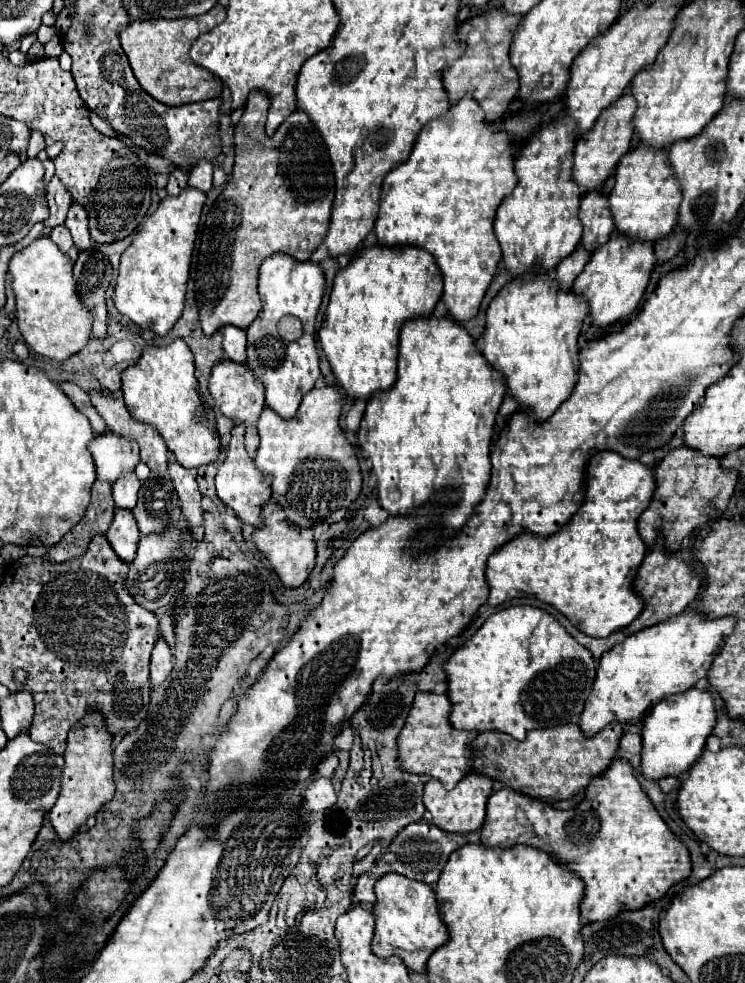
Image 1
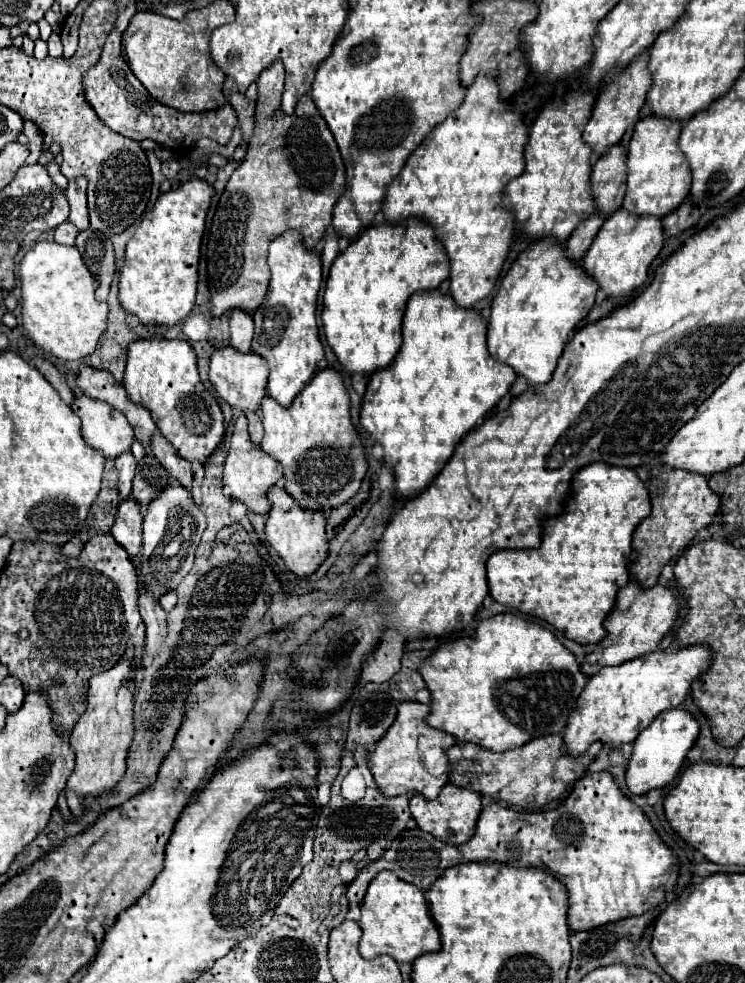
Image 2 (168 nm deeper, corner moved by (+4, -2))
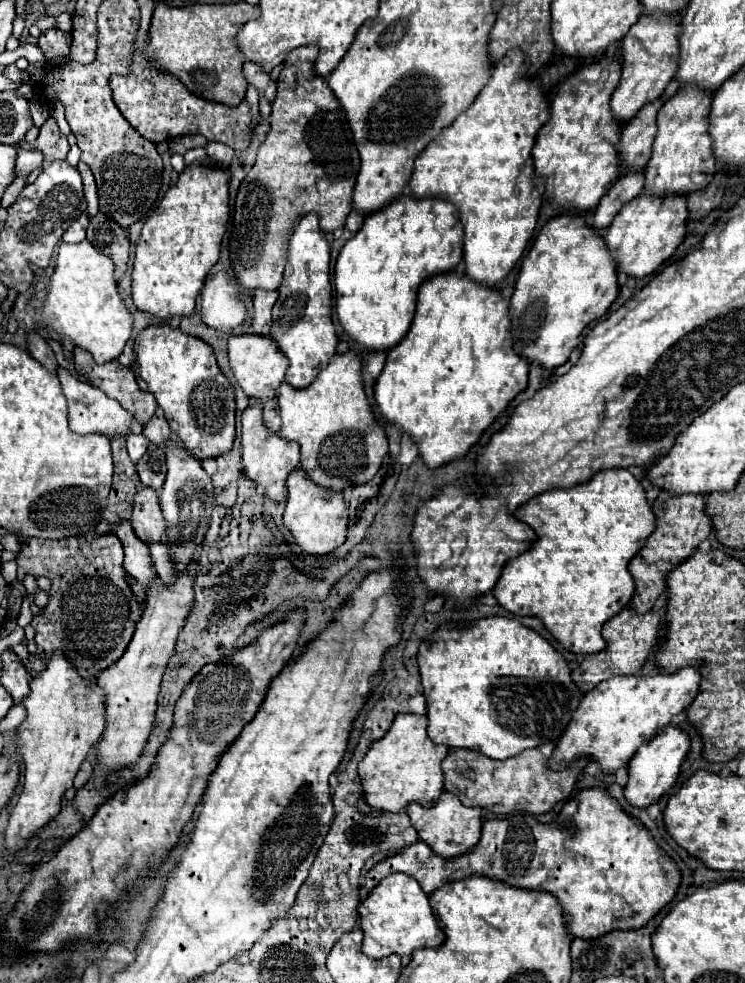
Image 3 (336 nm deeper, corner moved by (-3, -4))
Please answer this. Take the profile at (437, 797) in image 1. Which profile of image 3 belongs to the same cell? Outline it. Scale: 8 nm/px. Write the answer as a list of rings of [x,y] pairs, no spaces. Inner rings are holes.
[[[443,791],[439,801],[435,805],[431,805],[431,807],[423,807],[419,803],[411,803],[407,807],[407,813],[411,817],[413,827],[419,833],[419,839],[425,841],[437,855],[443,855],[445,859],[459,857],[459,855],[471,851],[479,843],[481,825],[483,825],[481,807],[465,807],[449,791]]]

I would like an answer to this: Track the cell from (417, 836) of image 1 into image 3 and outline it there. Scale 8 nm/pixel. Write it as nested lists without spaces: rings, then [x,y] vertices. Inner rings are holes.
[[[601,787],[583,789],[577,795],[577,801],[579,805],[573,815],[555,819],[551,823],[539,823],[529,815],[489,819],[483,823],[481,841],[477,843],[477,847],[471,853],[465,853],[453,859],[443,859],[427,843],[417,841],[401,849],[399,853],[383,859],[381,863],[377,863],[367,873],[363,889],[369,893],[383,877],[387,877],[389,873],[401,871],[401,873],[415,877],[421,889],[427,895],[431,895],[443,883],[457,881],[457,879],[477,873],[477,875],[485,875],[491,879],[505,881],[507,885],[513,885],[513,887],[551,891],[563,905],[565,927],[573,937],[595,939],[613,929],[643,927],[655,913],[659,913],[665,905],[673,901],[677,887],[681,883],[681,871],[677,869],[677,863],[659,847],[651,831],[637,817],[621,809],[619,801],[613,799],[607,789],[601,789]]]

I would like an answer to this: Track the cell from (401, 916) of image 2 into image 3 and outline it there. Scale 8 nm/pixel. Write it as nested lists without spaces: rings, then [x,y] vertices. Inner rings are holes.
[[[403,873],[387,875],[359,905],[363,937],[363,953],[373,959],[395,955],[411,955],[419,947],[439,947],[445,941],[445,933],[437,925],[427,895],[419,887],[417,879]]]

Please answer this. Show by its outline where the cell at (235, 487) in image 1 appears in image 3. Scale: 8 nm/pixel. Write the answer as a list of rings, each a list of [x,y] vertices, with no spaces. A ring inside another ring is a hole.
[[[249,405],[241,417],[241,457],[243,457],[243,473],[255,485],[265,489],[265,497],[271,501],[283,501],[287,497],[285,481],[289,473],[299,465],[299,445],[293,441],[281,439],[277,433],[269,433],[261,419],[261,405]]]

